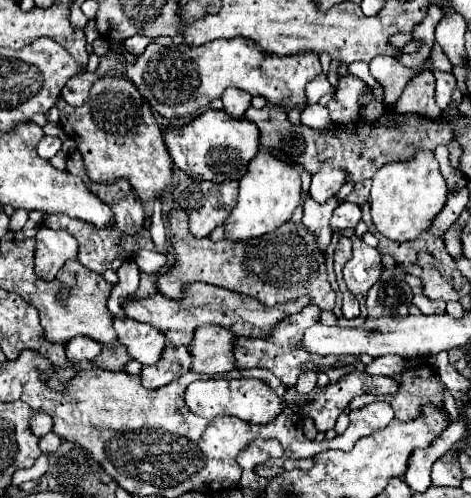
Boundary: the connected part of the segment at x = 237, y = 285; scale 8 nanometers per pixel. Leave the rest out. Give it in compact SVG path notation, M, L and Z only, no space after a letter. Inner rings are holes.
M171 209L169 221L175 265L171 269L161 269L157 287L163 295L171 299L183 299L187 285L203 281L255 297L267 307L307 295L311 303L319 305L323 311L333 311L335 291L327 281L325 255L319 253L315 237L311 237L311 231L307 231L303 223L287 221L279 229L275 229L275 233L255 237L253 241L211 241L209 237L197 239L195 235L191 235L189 217L187 213L183 213L183 209Z

